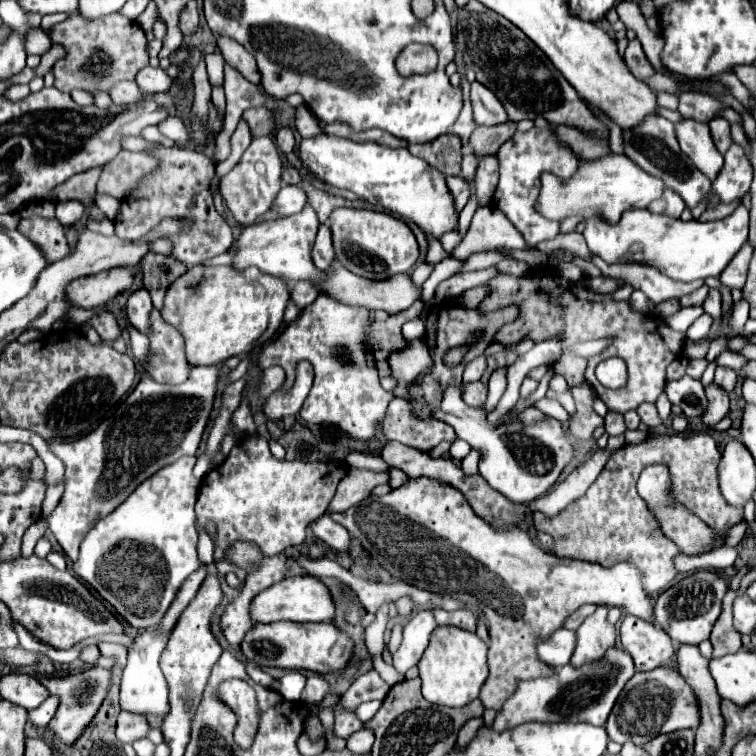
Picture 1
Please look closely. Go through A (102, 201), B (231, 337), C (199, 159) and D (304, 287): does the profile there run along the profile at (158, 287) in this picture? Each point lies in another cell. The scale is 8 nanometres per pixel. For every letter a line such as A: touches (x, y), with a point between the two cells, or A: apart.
A: apart
B: touches (169, 287)
C: touches (178, 260)
D: apart

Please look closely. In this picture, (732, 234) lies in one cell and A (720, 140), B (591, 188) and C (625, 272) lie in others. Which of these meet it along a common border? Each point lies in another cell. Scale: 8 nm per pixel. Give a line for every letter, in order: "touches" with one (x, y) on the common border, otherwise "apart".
A: apart
B: touches (619, 218)
C: touches (648, 266)

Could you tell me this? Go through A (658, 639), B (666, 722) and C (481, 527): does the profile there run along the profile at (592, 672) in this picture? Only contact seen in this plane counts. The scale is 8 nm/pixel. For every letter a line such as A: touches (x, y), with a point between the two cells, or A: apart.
A: touches (629, 655)
B: touches (618, 697)
C: touches (523, 680)

